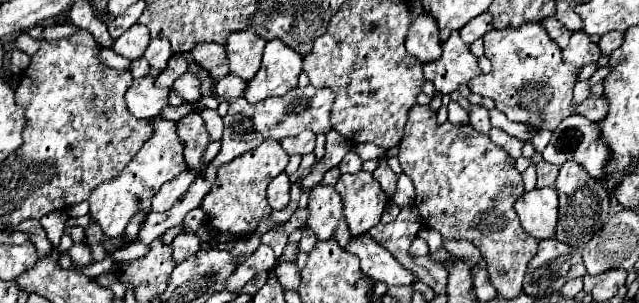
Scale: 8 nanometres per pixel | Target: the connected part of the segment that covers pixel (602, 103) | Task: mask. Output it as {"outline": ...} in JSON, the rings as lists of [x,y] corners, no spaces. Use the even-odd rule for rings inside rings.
{"outline":[[[589,97],[589,121],[599,123],[603,117],[607,117],[607,99],[601,97]]]}

